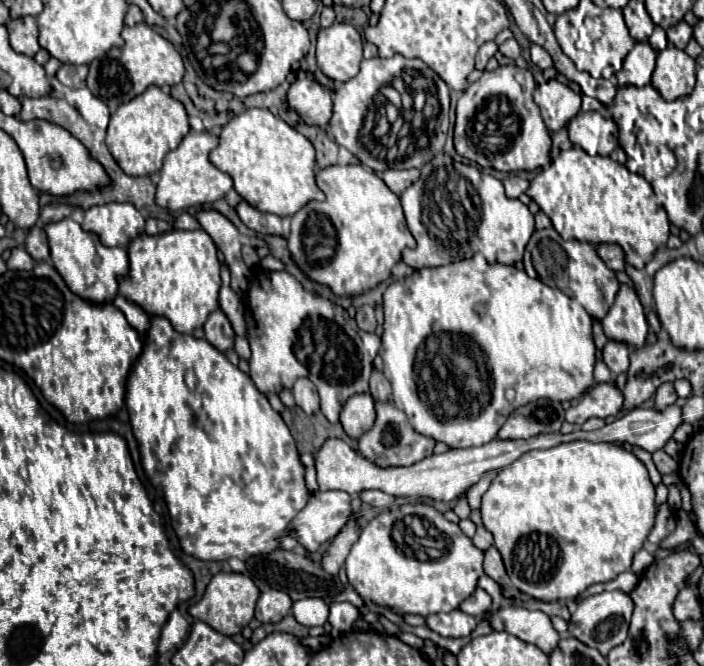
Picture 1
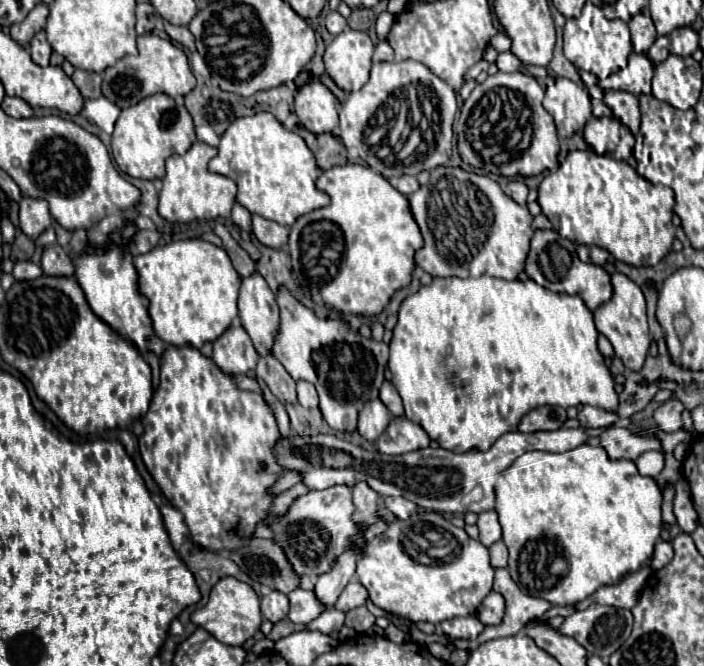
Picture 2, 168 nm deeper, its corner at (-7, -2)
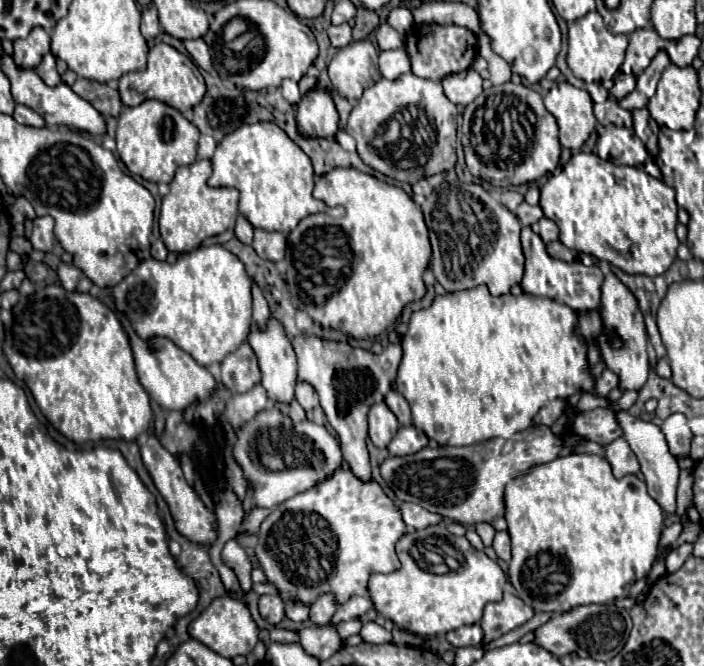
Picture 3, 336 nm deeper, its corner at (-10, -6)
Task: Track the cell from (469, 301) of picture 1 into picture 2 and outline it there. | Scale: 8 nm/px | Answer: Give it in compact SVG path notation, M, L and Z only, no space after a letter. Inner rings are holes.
M481 275L481 277L435 277L431 285L423 285L417 293L405 297L399 307L399 321L393 329L393 339L391 339L391 355L389 355L389 371L393 375L393 385L397 387L403 405L405 405L405 417L413 419L419 423L427 435L437 441L443 449L453 451L453 453L467 453L471 449L475 451L487 451L503 433L515 431L517 423L521 417L531 411L533 407L541 405L559 405L563 409L567 407L577 407L577 405L593 405L609 411L617 411L617 393L613 389L613 377L609 369L605 367L603 355L597 349L597 329L593 321L593 313L589 307L585 307L583 299L579 295L565 295L565 293L553 293L531 279L527 281L505 281L505 279L495 279L491 275Z

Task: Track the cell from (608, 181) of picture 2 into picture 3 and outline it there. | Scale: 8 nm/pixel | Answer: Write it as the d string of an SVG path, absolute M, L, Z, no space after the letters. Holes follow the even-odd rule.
M576 153L540 189L540 207L560 229L560 241L600 261L642 275L662 275L676 259L678 205L672 187L646 171L604 161L594 153Z

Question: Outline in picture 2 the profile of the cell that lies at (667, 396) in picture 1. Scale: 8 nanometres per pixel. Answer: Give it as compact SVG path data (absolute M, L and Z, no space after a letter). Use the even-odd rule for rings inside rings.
M669 399L665 401L663 405L659 405L653 413L653 419L657 421L657 425L671 433L671 431L677 431L683 427L681 423L681 411L683 411L683 403L679 399Z

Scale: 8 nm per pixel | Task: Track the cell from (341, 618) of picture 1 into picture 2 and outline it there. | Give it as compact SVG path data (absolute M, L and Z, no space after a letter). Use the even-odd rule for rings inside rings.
M327 609L325 613L321 613L317 619L313 619L311 623L307 623L307 629L311 631L321 631L321 633L335 633L345 625L345 613L339 609Z

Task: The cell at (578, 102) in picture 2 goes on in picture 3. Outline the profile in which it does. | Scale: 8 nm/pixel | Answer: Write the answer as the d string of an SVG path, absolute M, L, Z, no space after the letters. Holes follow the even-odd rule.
M560 81L556 83L544 97L544 105L546 109L554 115L558 129L560 129L560 143L562 147L574 151L573 155L582 152L580 149L584 145L584 141L590 137L590 133L596 127L596 117L593 112L593 100L590 99L588 92L584 89L576 89L574 85L570 85L568 81Z

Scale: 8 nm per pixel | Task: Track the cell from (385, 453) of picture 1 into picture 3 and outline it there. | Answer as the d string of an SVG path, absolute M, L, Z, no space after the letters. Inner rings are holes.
M400 427L388 445L390 455L412 455L428 445L428 437L416 427Z

